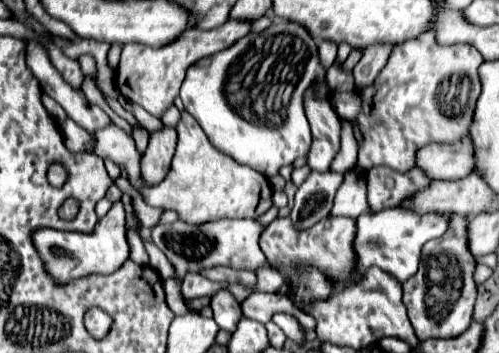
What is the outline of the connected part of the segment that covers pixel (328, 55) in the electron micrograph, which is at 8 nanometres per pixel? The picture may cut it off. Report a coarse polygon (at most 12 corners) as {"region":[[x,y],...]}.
{"region":[[319,42],[319,56],[329,68],[337,58],[337,44]]}

